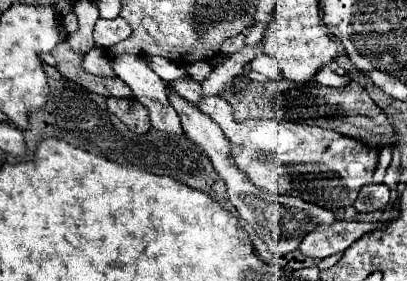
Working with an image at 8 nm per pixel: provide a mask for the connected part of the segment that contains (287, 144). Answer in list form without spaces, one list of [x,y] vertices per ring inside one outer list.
[[[216,95],[208,99],[200,99],[202,113],[206,113],[214,123],[220,125],[224,135],[230,141],[232,147],[232,159],[240,171],[246,173],[248,181],[252,181],[256,187],[270,191],[272,195],[294,195],[304,201],[322,205],[324,209],[340,209],[354,205],[354,199],[362,185],[370,183],[374,169],[378,167],[378,153],[362,145],[360,141],[354,141],[350,137],[342,137],[334,131],[314,127],[314,125],[296,125],[290,121],[264,121],[264,119],[252,119],[248,123],[234,121],[234,109],[232,105]]]

